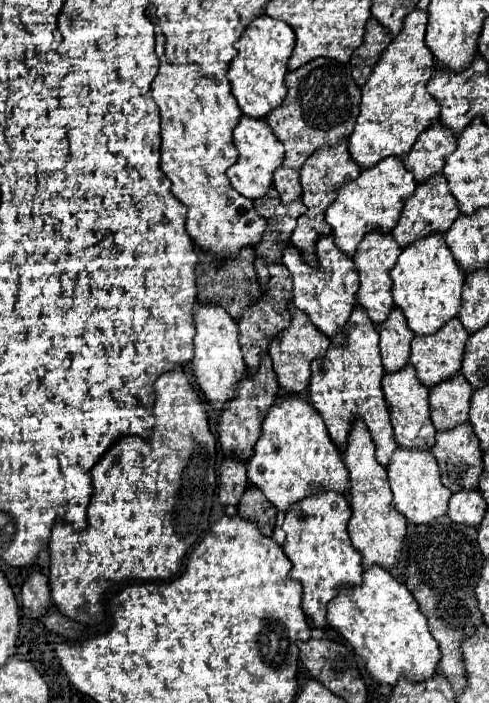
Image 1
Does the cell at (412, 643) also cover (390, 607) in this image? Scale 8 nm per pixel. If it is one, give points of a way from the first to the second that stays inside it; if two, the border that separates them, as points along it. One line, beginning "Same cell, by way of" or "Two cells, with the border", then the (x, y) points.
Same cell, by way of (415, 642), (403, 623), (397, 607)

